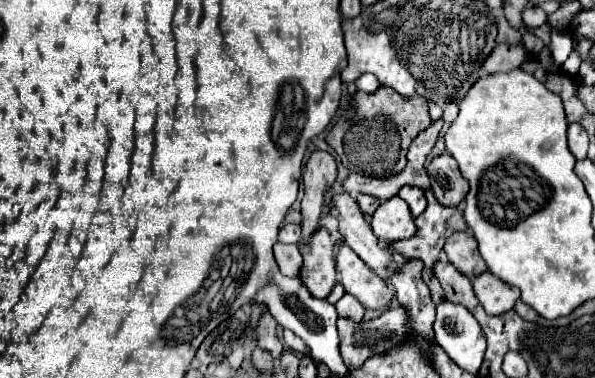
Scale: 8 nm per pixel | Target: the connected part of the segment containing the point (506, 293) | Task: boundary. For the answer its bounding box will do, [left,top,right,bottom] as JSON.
[472,272,520,316]

